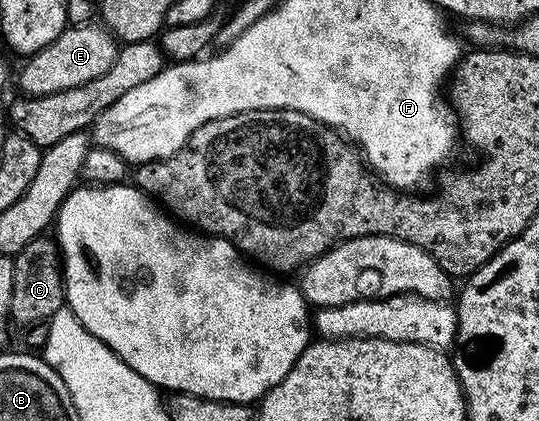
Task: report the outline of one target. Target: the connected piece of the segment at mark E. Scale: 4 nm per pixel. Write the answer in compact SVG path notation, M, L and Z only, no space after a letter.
M85 23L82 25L72 25L64 29L62 35L58 35L58 39L54 39L54 43L50 43L50 47L42 47L42 51L31 54L27 58L28 61L24 65L24 70L19 70L18 85L20 85L25 94L29 97L41 97L42 95L54 95L54 91L70 91L70 87L82 87L86 83L90 83L90 79L98 79L98 75L106 75L106 71L110 71L110 67L114 63L118 52L118 42L103 24Z

